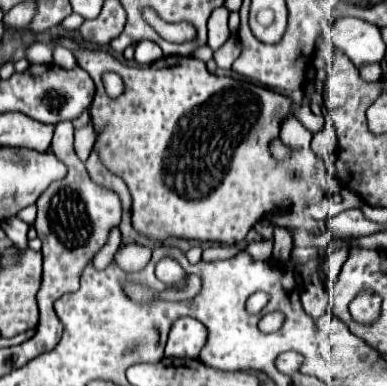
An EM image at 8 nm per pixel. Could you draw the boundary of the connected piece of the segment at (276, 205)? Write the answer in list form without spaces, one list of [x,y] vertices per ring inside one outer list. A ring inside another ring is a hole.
[[[66,32],[52,34],[50,42],[66,46],[74,54],[76,64],[94,80],[96,94],[90,116],[96,142],[92,150],[112,174],[118,174],[126,182],[134,200],[132,228],[154,244],[164,244],[168,238],[236,244],[244,240],[248,230],[264,214],[288,212],[292,204],[302,202],[306,206],[318,194],[332,194],[330,184],[320,184],[318,158],[312,150],[290,148],[288,160],[276,160],[270,154],[270,142],[278,138],[280,126],[292,110],[288,96],[252,82],[210,74],[206,64],[192,56],[164,56],[146,68],[130,68],[106,50],[84,48],[66,36]],[[108,70],[120,74],[124,80],[124,92],[118,98],[110,98],[104,92],[102,72]],[[292,172],[300,172],[302,176],[292,178]]]

